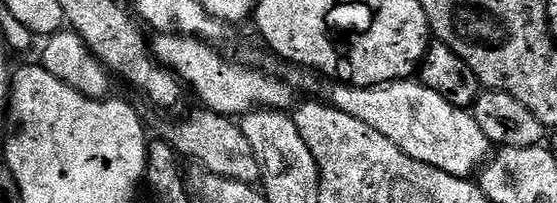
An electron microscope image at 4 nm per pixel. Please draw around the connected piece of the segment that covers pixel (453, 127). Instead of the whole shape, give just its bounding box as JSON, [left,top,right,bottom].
[332,79,490,178]

